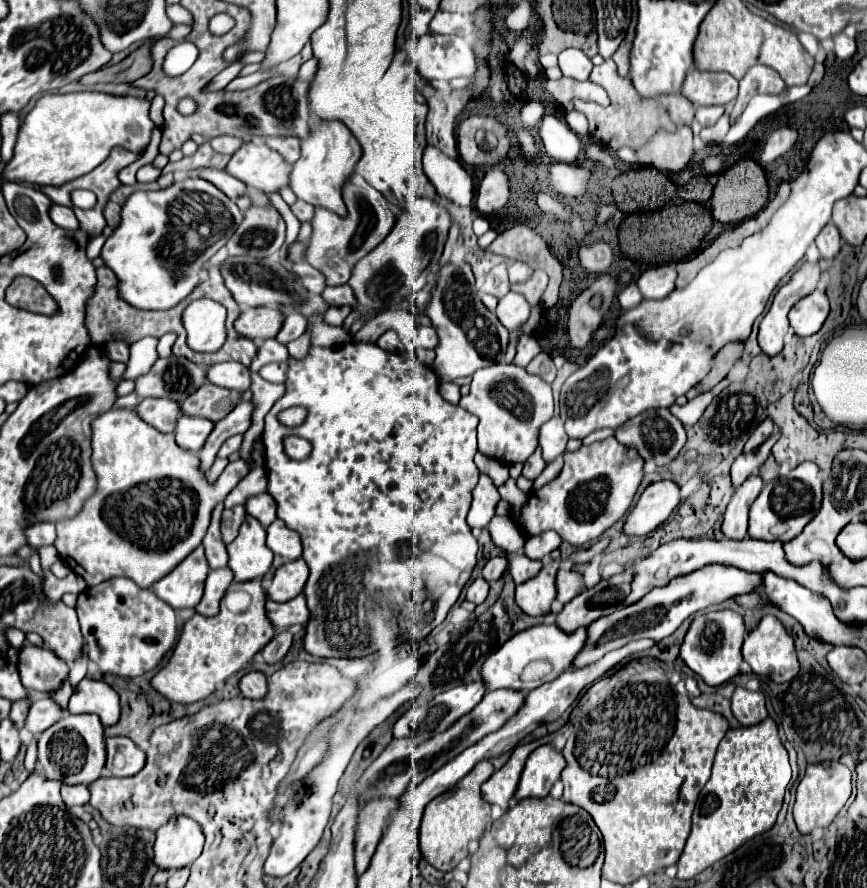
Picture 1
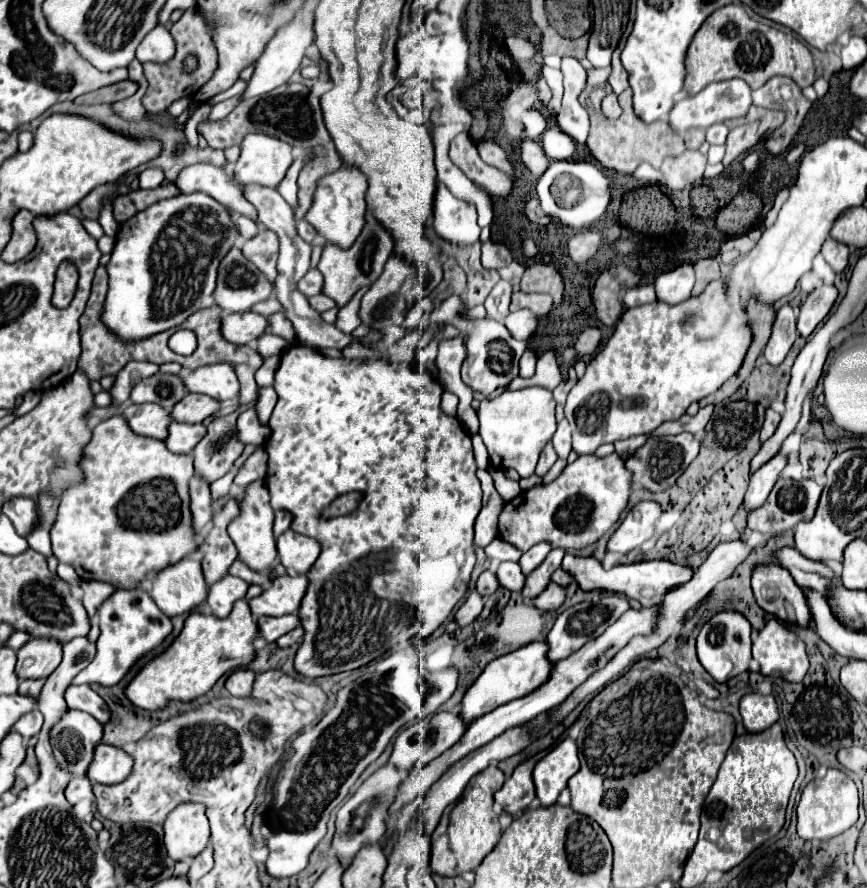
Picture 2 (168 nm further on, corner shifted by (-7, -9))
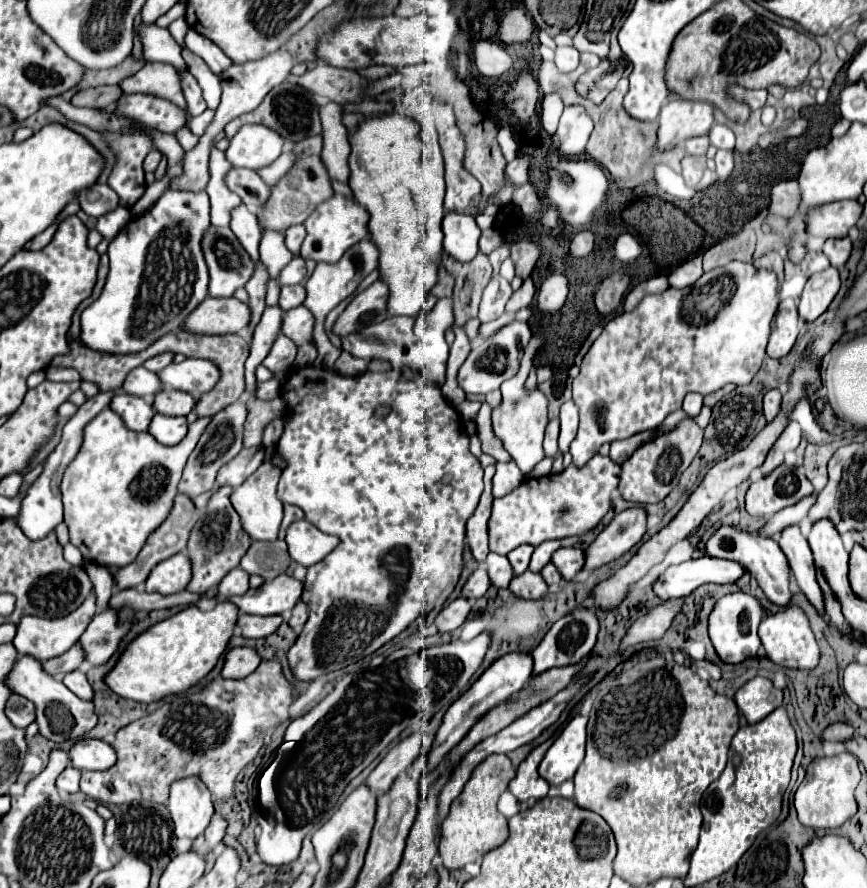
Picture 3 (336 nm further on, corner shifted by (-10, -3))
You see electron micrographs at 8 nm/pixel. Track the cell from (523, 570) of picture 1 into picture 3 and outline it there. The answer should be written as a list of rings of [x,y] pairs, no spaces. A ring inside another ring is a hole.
[[[489,552],[485,564],[487,564],[487,572],[489,572],[489,578],[491,578],[491,584],[495,584],[499,588],[509,588],[509,582],[515,576],[515,572],[511,570],[511,564],[509,564],[507,556]]]

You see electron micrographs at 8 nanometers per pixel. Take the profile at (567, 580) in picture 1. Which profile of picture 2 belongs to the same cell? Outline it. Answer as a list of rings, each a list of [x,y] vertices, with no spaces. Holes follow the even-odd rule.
[[[550,582],[550,584],[546,586],[546,590],[540,592],[540,596],[532,598],[532,604],[534,604],[536,608],[540,608],[540,610],[558,610],[560,604],[564,602],[564,596],[566,596],[564,588],[560,588],[558,584],[552,584],[552,582]]]

